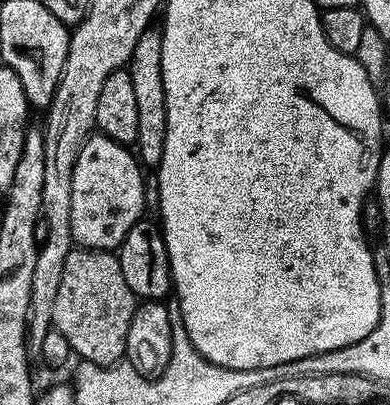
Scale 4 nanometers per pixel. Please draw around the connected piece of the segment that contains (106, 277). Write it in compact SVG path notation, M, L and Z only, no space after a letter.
M72 247L69 258L65 258L51 323L54 331L65 334L65 342L69 342L72 353L80 361L106 368L120 363L127 354L125 338L136 307L137 297L121 275L121 262L114 251Z

